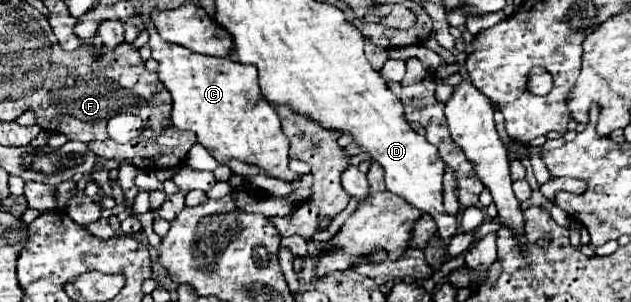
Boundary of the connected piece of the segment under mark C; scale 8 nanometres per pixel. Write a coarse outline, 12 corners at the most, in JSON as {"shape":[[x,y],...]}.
{"shape":[[158,37],[172,123],[226,165],[292,183],[288,137],[254,65]]}

